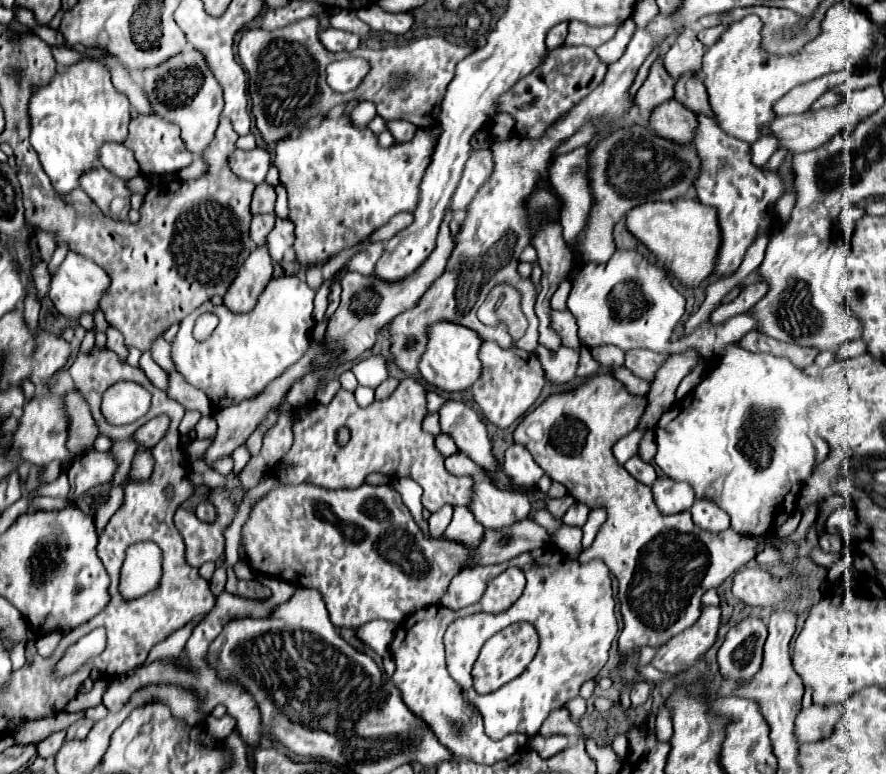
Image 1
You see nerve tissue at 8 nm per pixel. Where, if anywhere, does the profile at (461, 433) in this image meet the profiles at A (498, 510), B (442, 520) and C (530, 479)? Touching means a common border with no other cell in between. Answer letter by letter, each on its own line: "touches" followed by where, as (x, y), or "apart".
A: touches (496, 486)
B: apart
C: touches (512, 479)

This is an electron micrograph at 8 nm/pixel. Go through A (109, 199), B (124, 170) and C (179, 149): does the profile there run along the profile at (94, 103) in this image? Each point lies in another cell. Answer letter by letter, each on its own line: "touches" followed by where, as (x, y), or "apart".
A: touches (85, 173)
B: touches (104, 145)
C: touches (128, 129)

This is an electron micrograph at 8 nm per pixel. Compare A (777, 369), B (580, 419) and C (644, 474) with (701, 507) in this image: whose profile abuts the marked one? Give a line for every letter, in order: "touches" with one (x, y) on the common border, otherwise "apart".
A: touches (717, 506)
B: touches (704, 528)
C: apart

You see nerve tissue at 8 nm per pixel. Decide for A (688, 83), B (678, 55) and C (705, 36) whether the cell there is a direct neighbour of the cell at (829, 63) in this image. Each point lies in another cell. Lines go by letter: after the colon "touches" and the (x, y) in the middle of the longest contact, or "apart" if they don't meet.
A: touches (708, 96)
B: touches (702, 61)
C: touches (717, 39)

